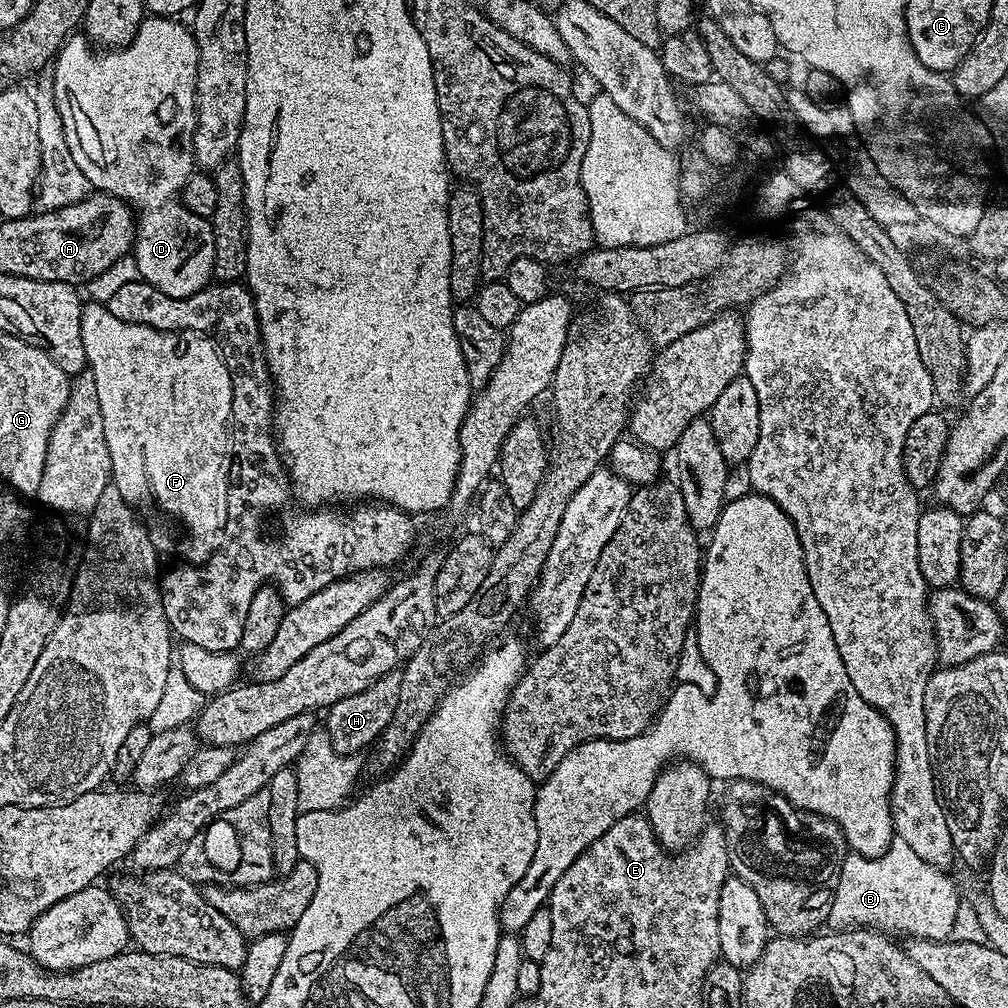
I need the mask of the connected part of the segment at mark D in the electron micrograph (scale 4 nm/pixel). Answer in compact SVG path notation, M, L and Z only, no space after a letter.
M179 199L160 200L138 208L134 257L139 279L172 300L185 300L207 288L215 270L215 242L211 223L194 214Z

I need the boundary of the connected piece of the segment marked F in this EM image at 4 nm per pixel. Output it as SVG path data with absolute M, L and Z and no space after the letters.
M103 303L88 304L82 307L82 346L87 371L94 378L98 390L98 407L102 409L102 430L106 446L110 446L112 479L114 487L131 508L146 521L152 545L159 553L170 552L180 556L179 559L191 564L204 563L219 547L221 534L228 520L228 485L230 473L234 467L230 455L230 421L232 419L232 379L230 370L226 370L224 358L220 355L216 341L211 336L195 330L167 330L151 328L151 323L137 322L131 324L122 318L114 318Z

